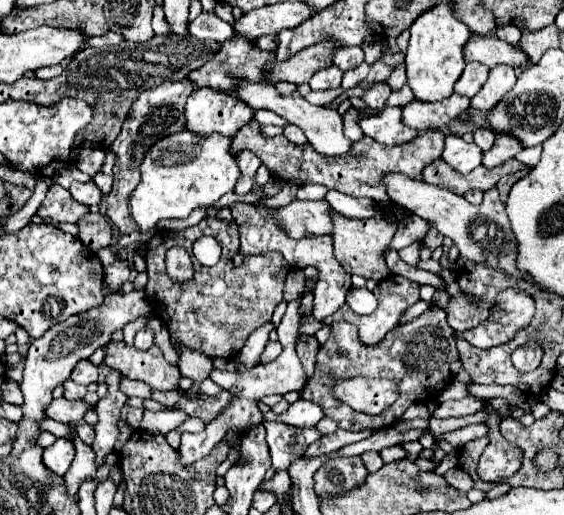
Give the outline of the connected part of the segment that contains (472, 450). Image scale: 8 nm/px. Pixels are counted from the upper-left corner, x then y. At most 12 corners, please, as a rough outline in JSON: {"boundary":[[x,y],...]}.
{"boundary":[[481,436],[459,450],[459,466],[475,482],[475,488],[489,490],[477,476],[477,462],[489,438]]}

